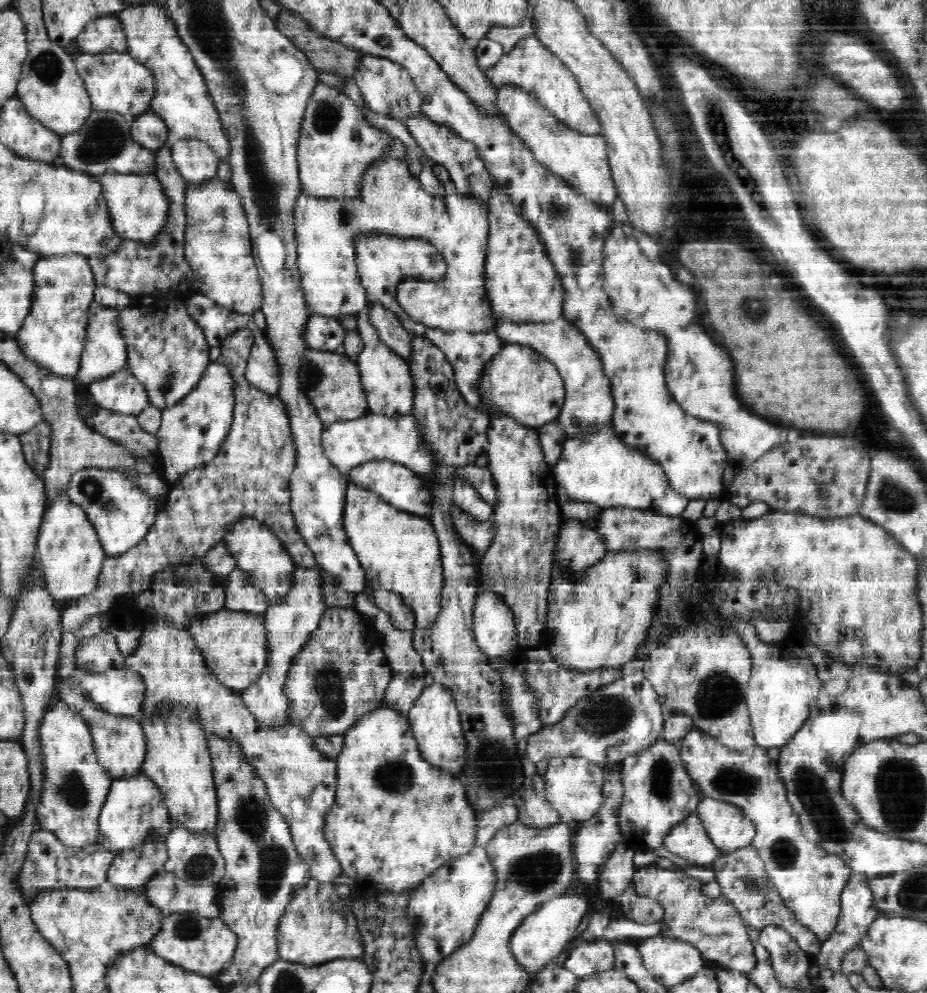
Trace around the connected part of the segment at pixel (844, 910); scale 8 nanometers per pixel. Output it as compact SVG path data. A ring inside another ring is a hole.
M851 873L851 877L841 894L841 914L838 925L832 932L831 937L823 942L819 953L813 956L813 960L820 963L820 966L844 972L841 965L844 956L861 944L862 938L866 936L872 922L875 922L876 918L880 916L881 912L875 906L875 898L872 894L870 882L871 879L867 874Z

